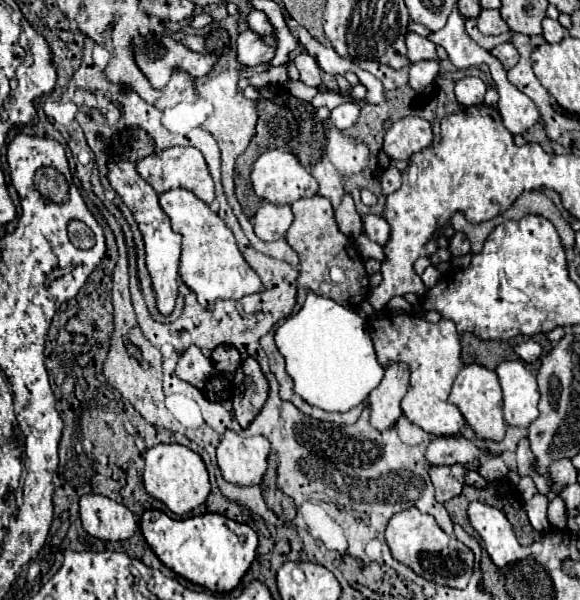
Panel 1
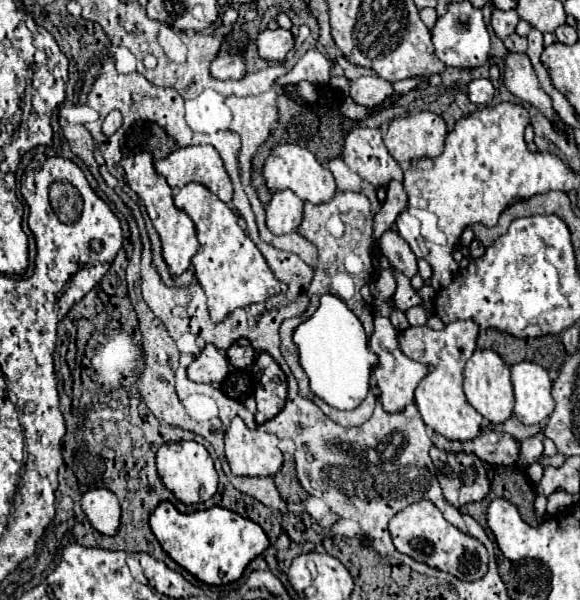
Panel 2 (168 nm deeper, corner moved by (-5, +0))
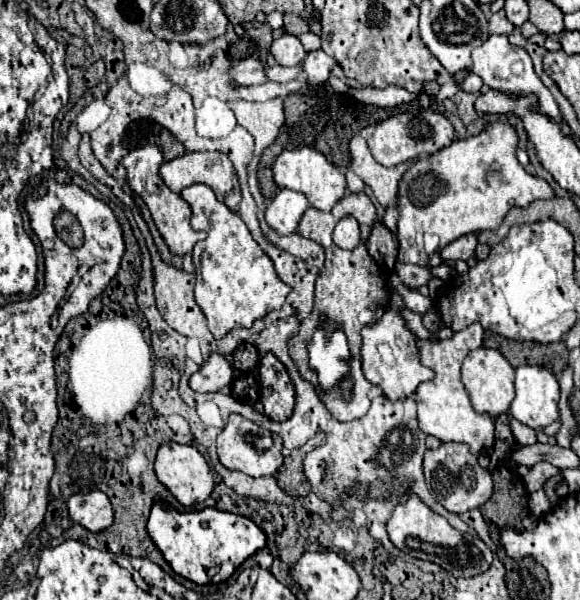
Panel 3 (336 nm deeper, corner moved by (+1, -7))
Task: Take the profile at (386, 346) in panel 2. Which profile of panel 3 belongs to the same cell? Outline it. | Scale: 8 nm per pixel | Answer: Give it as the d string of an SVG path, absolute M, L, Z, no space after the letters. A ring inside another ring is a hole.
M393 309L385 311L375 325L363 327L361 335L363 335L363 347L361 347L363 373L371 383L381 387L387 399L393 401L407 399L409 395L415 393L419 383L433 379L435 373L419 363L419 349L415 347L415 335L405 327L401 311Z

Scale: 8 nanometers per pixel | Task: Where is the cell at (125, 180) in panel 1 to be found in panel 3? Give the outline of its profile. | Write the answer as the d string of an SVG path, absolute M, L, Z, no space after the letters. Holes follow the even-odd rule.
M145 145L145 147L139 147L135 151L131 151L125 159L123 159L123 165L127 167L127 183L129 187L141 195L141 199L145 201L145 205L149 207L151 211L151 217L157 225L157 231L161 233L161 237L165 239L169 251L173 255L187 255L193 251L193 245L203 239L205 235L201 235L201 231L195 231L191 225L189 225L189 217L191 217L191 209L189 205L177 195L173 193L165 183L163 179L157 175L159 167L163 163L163 155L161 155L161 149L157 145Z

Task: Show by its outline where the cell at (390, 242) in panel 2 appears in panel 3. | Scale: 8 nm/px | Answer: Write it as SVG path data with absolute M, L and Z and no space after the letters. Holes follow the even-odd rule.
M395 263L395 273L409 289L419 289L421 285L427 285L427 281L431 279L431 271L427 267L409 263Z

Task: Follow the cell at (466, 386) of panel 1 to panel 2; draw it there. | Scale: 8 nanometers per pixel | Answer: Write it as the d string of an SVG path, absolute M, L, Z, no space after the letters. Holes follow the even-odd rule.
M475 350L473 356L467 360L465 366L465 396L469 404L483 416L489 418L489 422L499 424L507 420L513 414L513 382L511 382L511 370L503 362L503 358L495 350Z

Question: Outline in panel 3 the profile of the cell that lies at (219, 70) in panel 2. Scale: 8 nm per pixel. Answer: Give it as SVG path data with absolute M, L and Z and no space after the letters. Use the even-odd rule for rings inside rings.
M247 57L247 59L243 59L231 67L231 79L237 87L239 85L259 85L267 79L267 75L265 75L259 59Z

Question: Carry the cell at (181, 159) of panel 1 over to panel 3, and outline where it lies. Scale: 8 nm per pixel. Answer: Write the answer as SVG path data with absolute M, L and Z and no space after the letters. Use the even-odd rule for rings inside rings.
M203 151L203 153L185 153L173 161L167 161L161 165L159 169L161 179L165 181L165 185L173 191L179 193L181 189L195 185L195 183L203 183L207 187L213 189L213 193L217 195L217 199L221 199L221 203L225 203L231 211L237 209L239 201L241 201L241 191L239 191L239 183L237 183L237 175L235 169L231 165L231 161L227 159L227 155L219 153L219 151Z

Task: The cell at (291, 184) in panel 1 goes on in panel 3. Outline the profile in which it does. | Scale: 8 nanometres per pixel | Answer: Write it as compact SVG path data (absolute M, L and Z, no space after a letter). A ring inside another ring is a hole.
M303 147L303 149L295 149L295 151L283 151L275 159L271 169L273 169L273 181L277 187L301 191L315 209L331 211L333 205L345 195L345 175L339 169L335 169L325 159L325 155L321 155L319 151L315 151L311 147Z

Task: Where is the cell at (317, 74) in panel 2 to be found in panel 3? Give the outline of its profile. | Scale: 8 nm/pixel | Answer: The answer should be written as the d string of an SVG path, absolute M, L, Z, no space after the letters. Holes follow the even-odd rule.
M311 51L303 61L303 71L307 75L309 85L323 85L327 83L329 71L333 67L333 57L327 57L325 51Z

